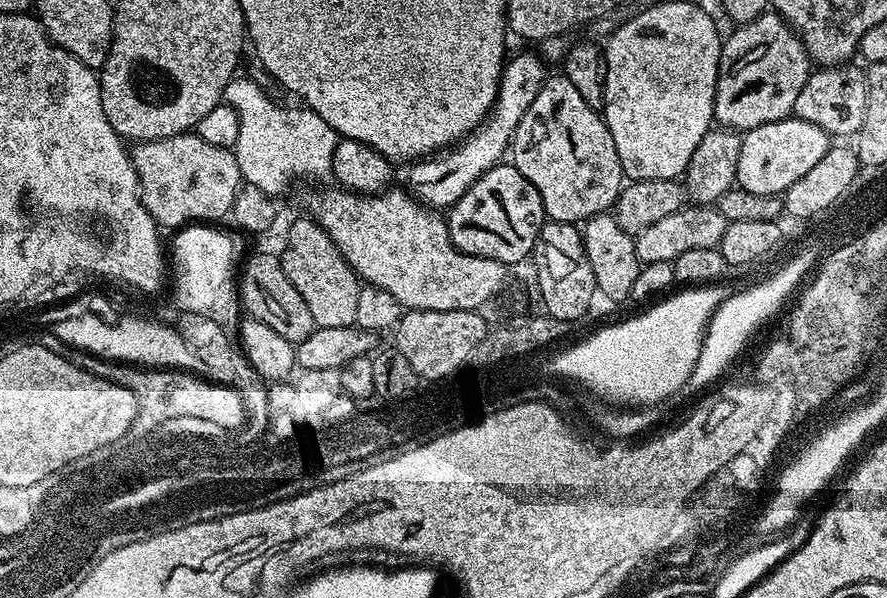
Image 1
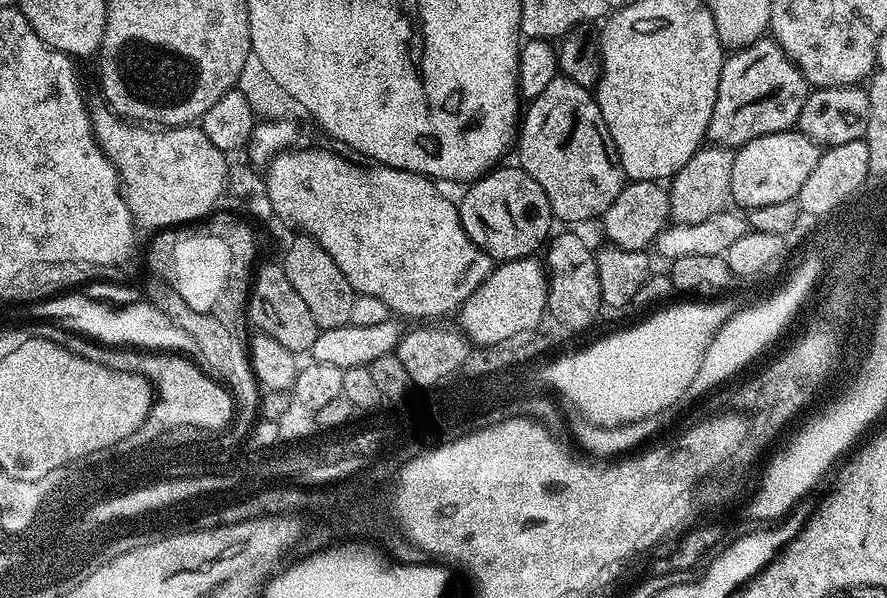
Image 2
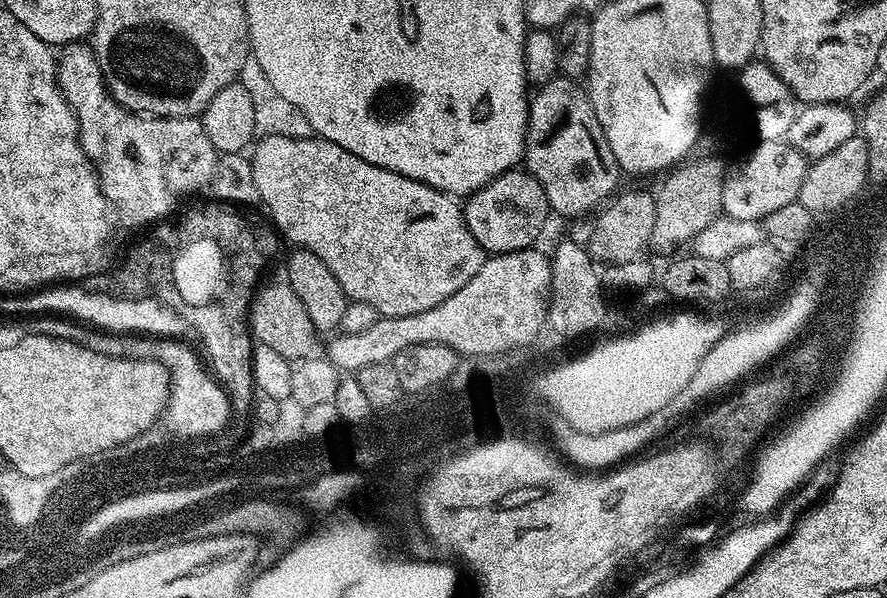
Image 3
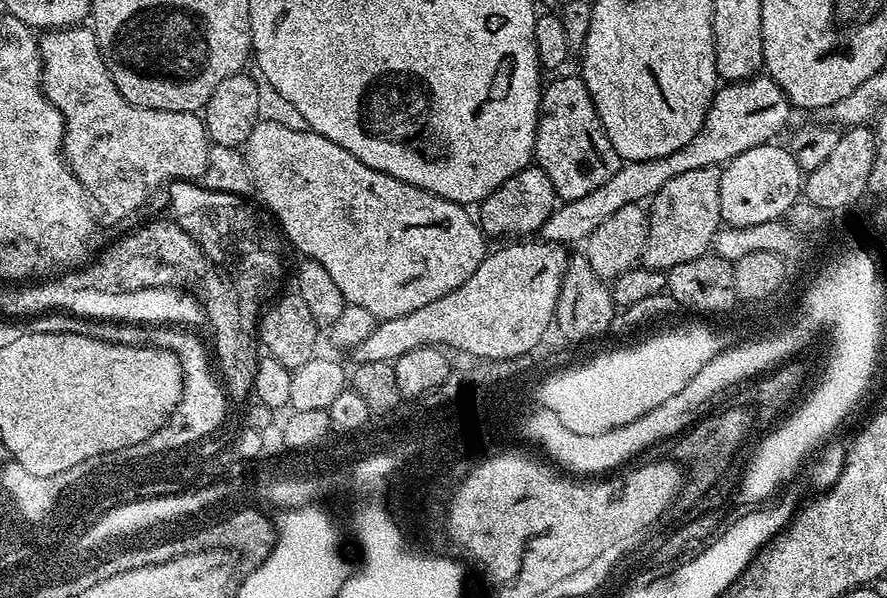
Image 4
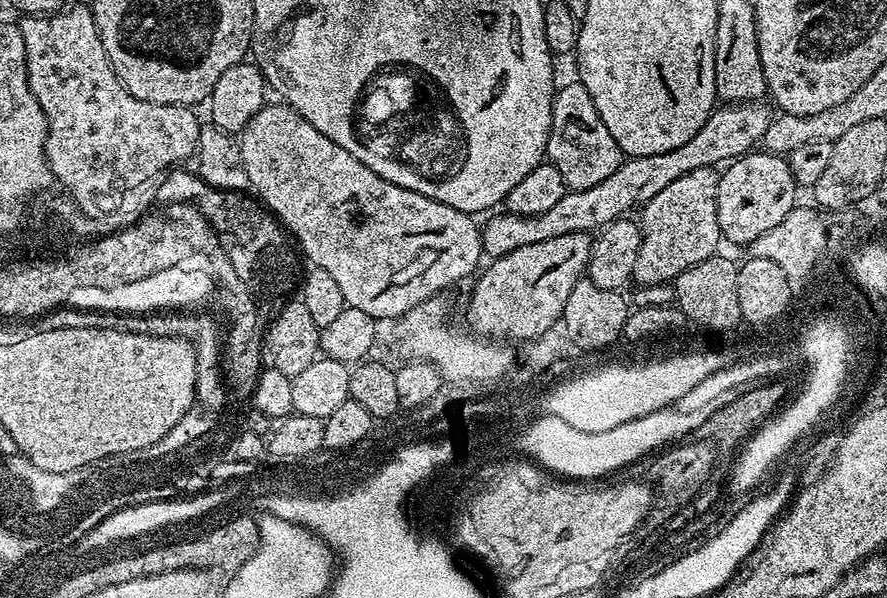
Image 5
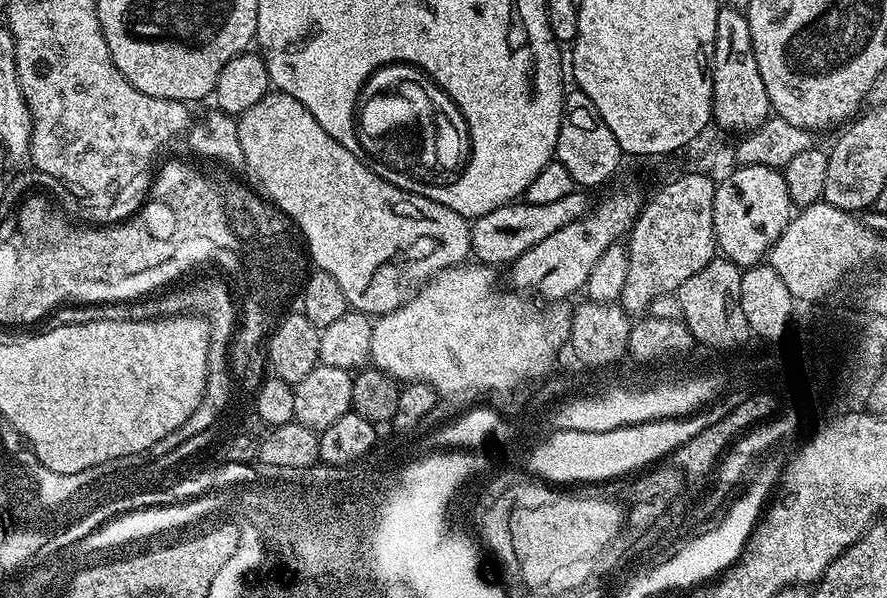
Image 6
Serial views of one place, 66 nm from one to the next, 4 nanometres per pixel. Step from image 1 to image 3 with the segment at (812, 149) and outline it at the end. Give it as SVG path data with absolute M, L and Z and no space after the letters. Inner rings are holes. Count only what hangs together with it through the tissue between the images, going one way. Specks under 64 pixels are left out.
M787 139L762 140L751 146L744 160L727 169L722 190L723 215L763 222L766 214L798 199L809 161Z

